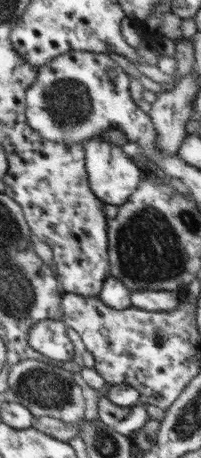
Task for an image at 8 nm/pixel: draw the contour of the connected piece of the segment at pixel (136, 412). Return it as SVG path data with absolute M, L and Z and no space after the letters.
M100 395L98 400L98 419L113 430L130 436L150 419L147 406L143 402L137 402L135 406L119 406Z

